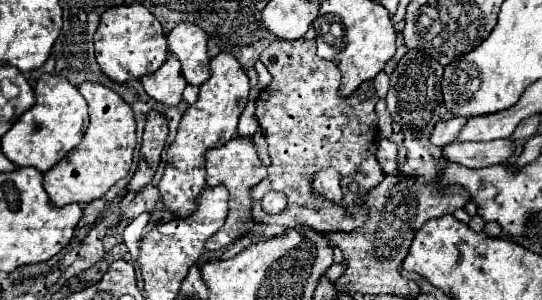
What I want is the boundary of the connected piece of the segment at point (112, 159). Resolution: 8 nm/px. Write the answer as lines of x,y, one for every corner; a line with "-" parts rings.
82,83
78,87
90,109
90,125
78,149
70,151
66,159
44,173
44,189
56,207
70,203
92,203
106,195
106,191
124,179
132,165
136,147
136,123
130,105
112,89
100,83

